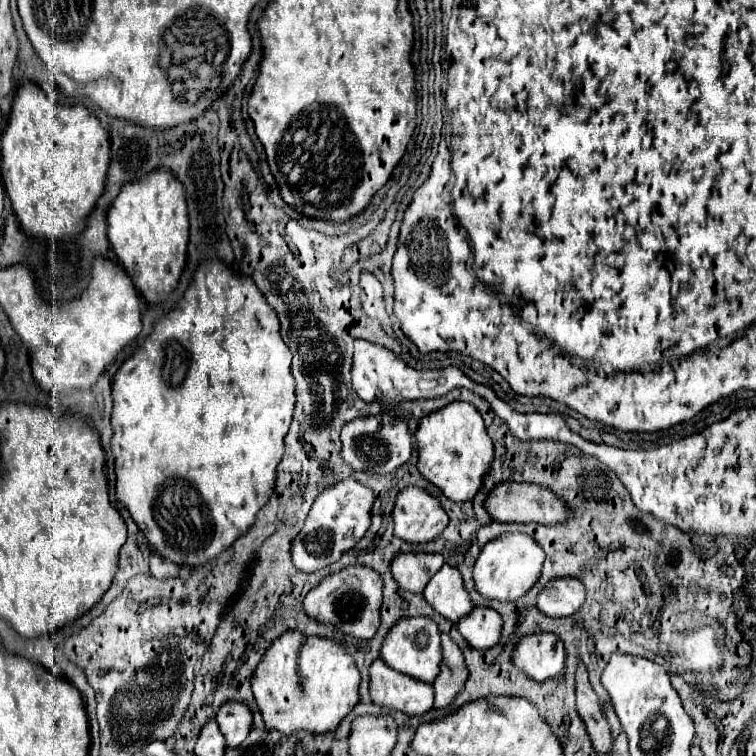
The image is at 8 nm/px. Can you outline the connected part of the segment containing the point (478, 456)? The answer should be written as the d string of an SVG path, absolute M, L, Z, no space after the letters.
M449 403L447 407L419 419L415 447L419 453L419 473L455 503L473 499L493 461L493 443L485 431L483 417L471 403Z

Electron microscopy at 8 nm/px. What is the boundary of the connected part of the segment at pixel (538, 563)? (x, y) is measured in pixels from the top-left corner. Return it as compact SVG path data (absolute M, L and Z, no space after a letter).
M503 533L491 539L479 553L473 565L473 581L475 589L487 597L497 601L515 601L523 597L529 587L539 579L541 567L545 561L543 549L525 533Z

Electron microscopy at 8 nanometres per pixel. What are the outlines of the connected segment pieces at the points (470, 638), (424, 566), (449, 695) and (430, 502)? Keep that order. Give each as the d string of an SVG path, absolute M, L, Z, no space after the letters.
M473 607L469 615L465 615L465 617L461 617L457 621L457 631L463 635L463 639L471 647L475 647L475 649L489 649L501 637L501 625L503 625L501 615L495 609L489 609L489 607Z
M399 553L393 557L391 573L401 589L423 593L425 585L441 565L443 557L437 553Z
M441 633L441 649L443 649L443 663L447 671L441 671L441 675L433 681L435 707L447 707L455 699L455 695L461 691L465 675L467 675L461 649L445 633Z
M405 487L393 505L393 535L407 543L435 539L447 527L439 501L419 487Z

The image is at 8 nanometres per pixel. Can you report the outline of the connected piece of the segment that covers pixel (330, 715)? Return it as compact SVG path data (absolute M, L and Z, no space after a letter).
M287 631L277 637L261 657L251 677L251 689L267 729L283 735L299 729L327 733L357 705L359 681L361 677L353 657L339 643Z

